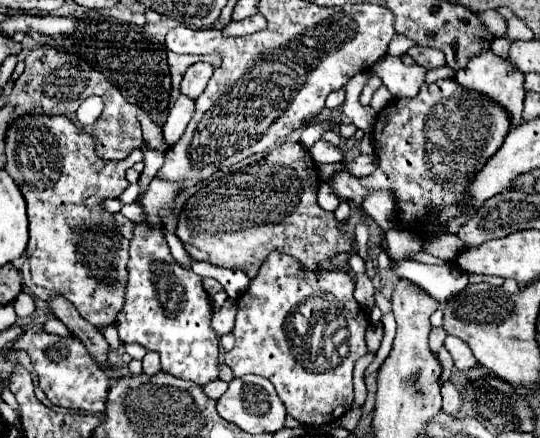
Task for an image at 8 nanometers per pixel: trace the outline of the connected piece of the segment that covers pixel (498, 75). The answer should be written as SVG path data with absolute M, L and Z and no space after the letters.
M488 50L488 52L482 52L480 56L474 56L464 70L460 70L458 74L454 74L454 78L456 78L456 82L458 82L462 88L480 92L480 94L488 96L492 102L496 102L498 106L502 106L502 108L508 112L508 116L510 116L512 128L524 124L524 118L522 118L524 74L522 74L520 70L516 70L508 60L496 56L496 54L492 54L492 52Z

